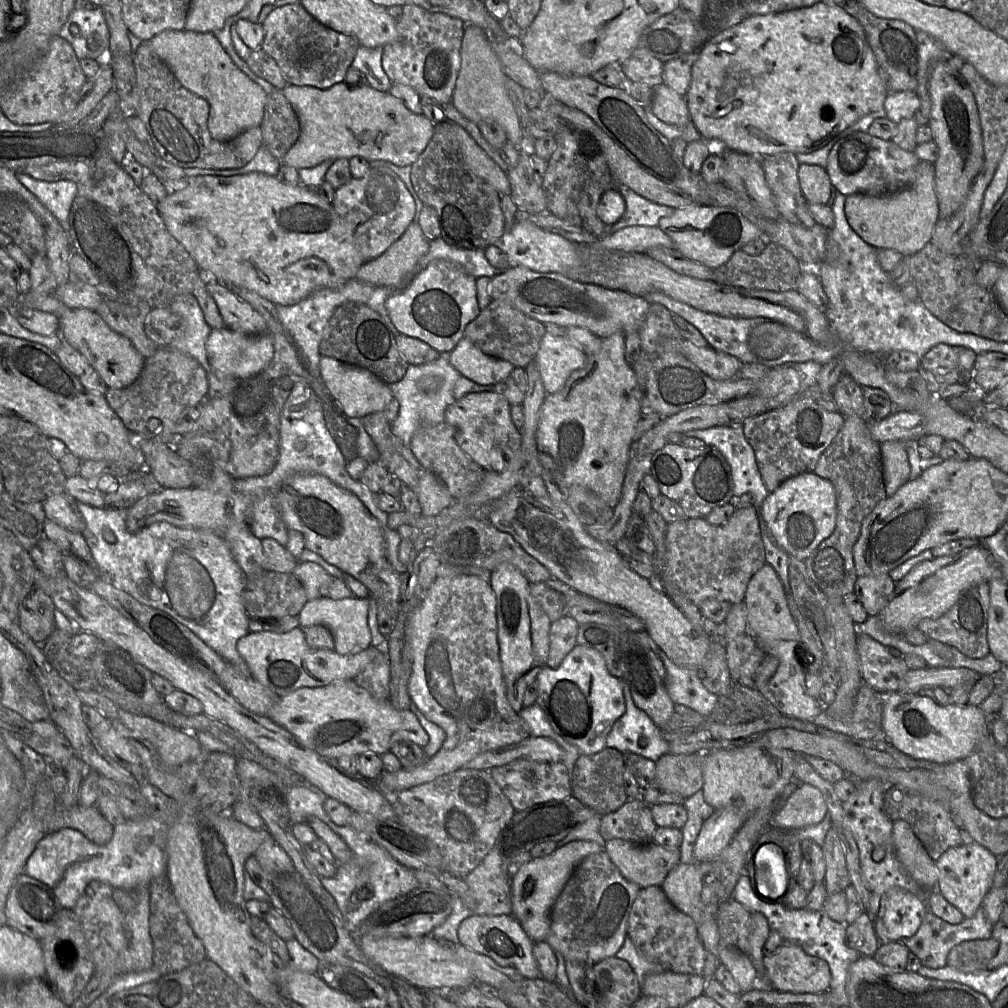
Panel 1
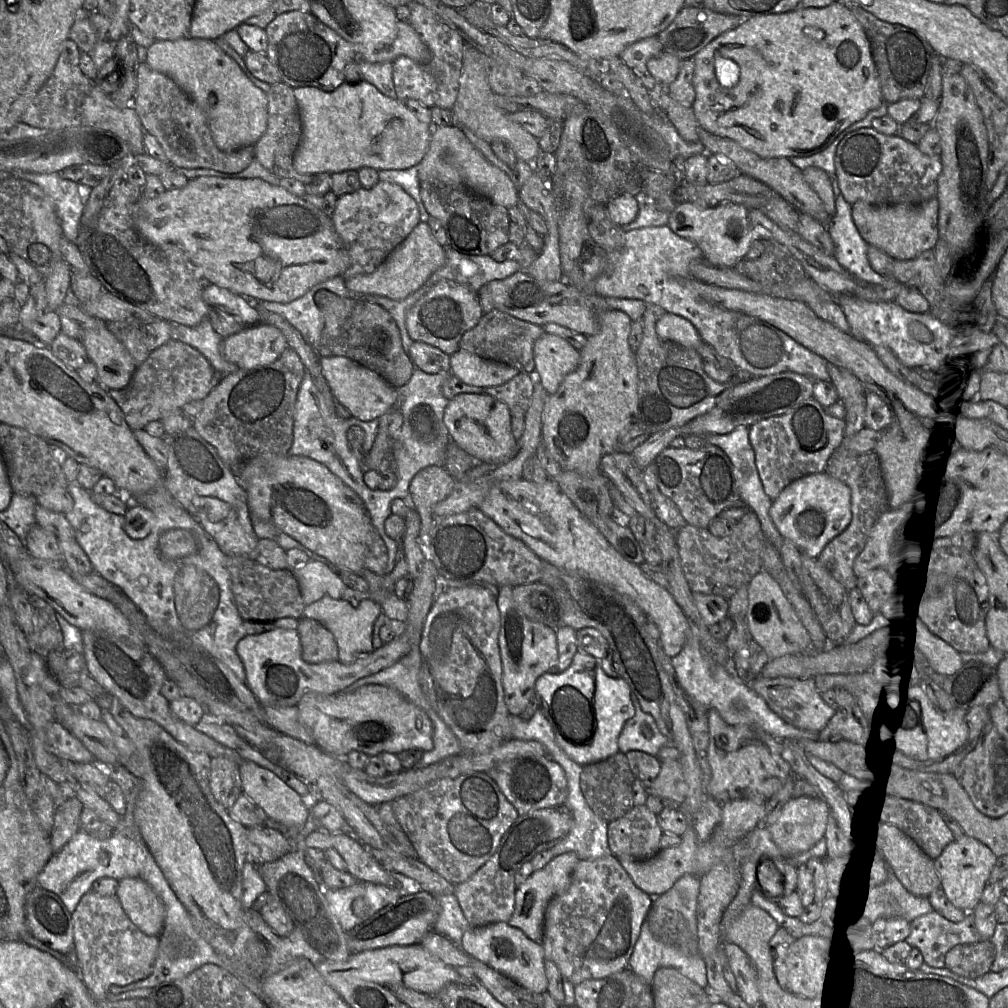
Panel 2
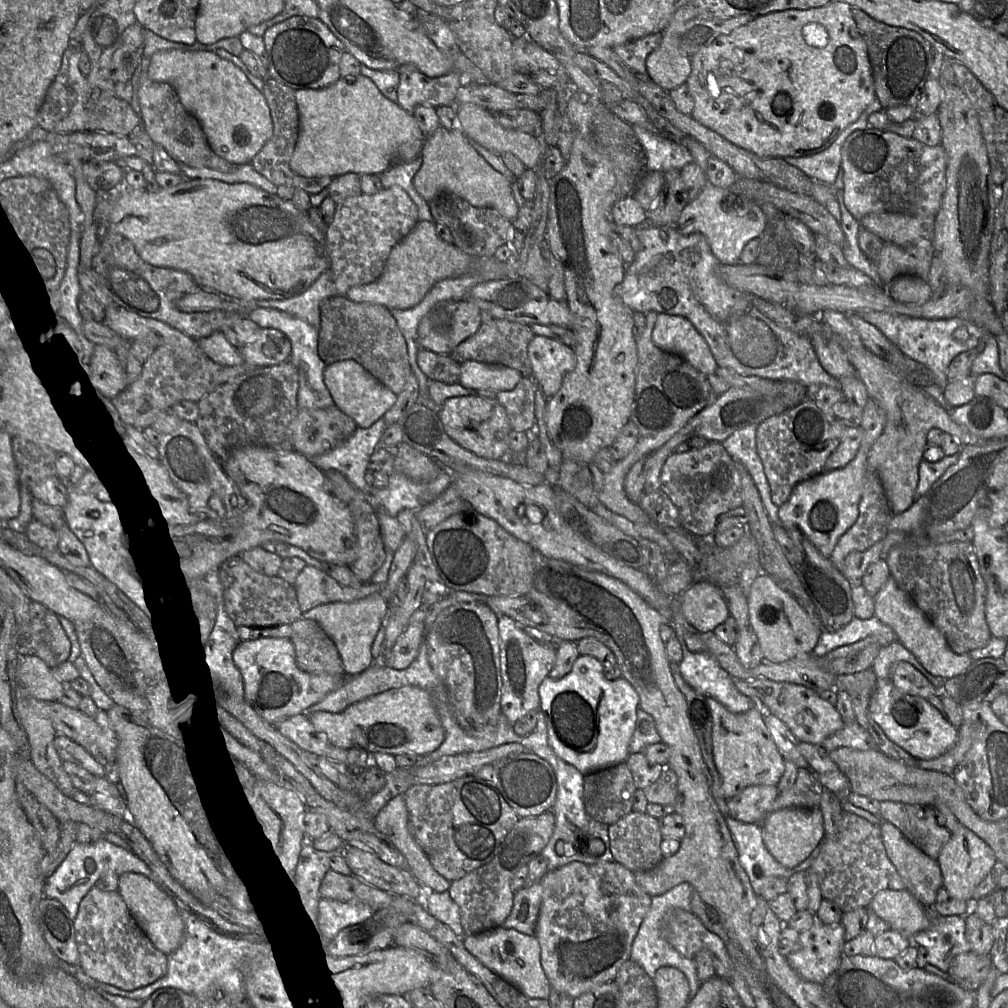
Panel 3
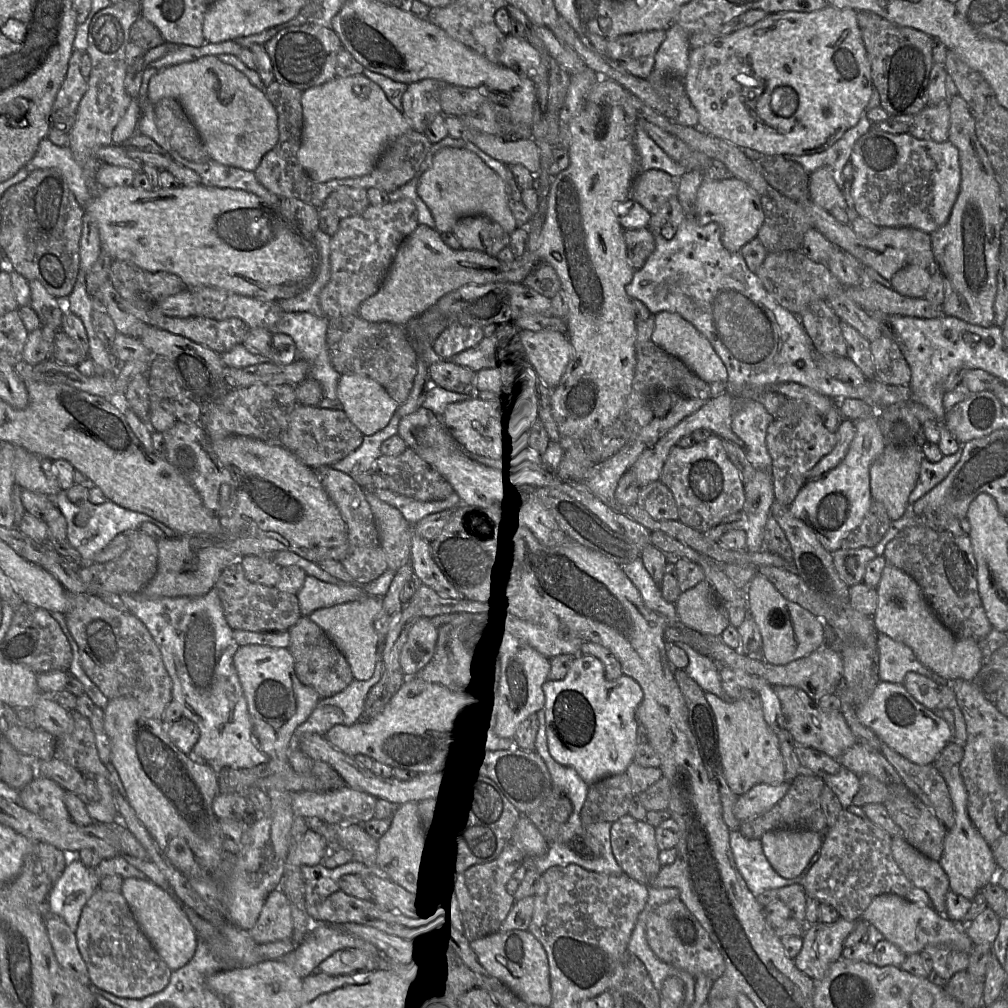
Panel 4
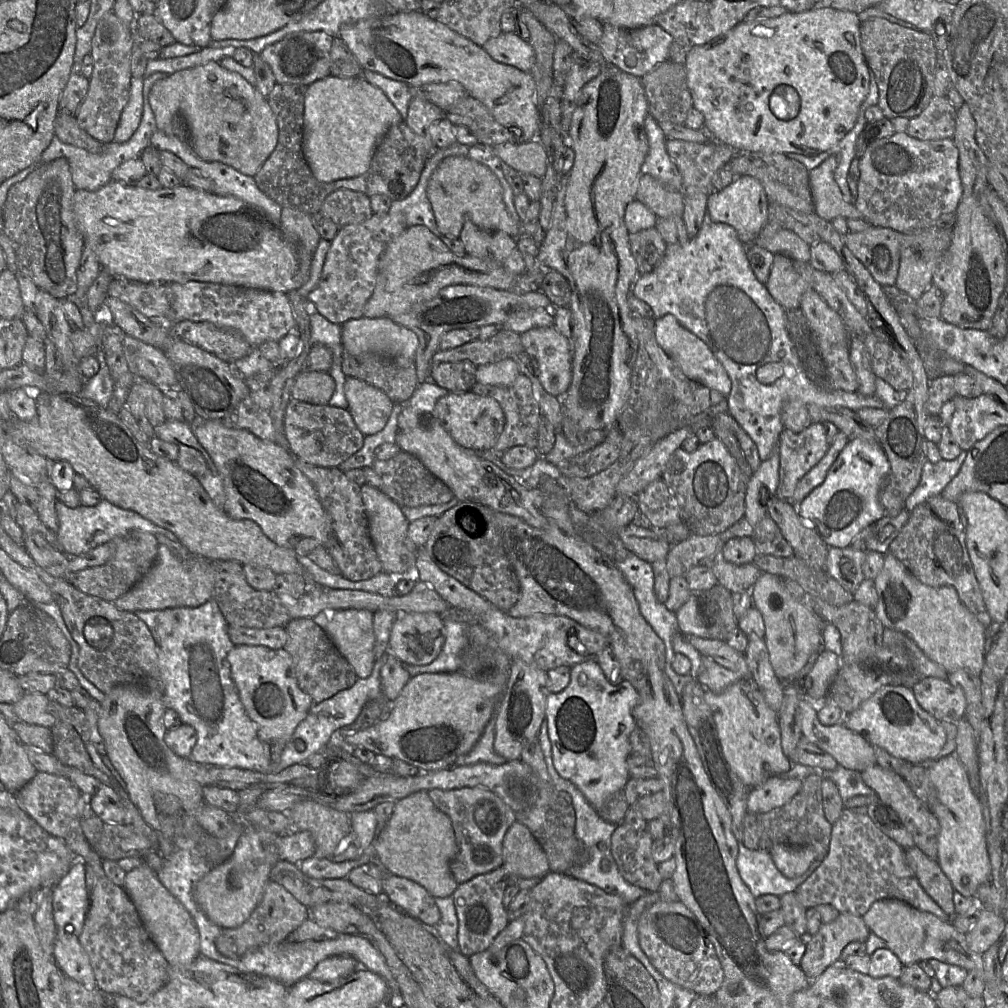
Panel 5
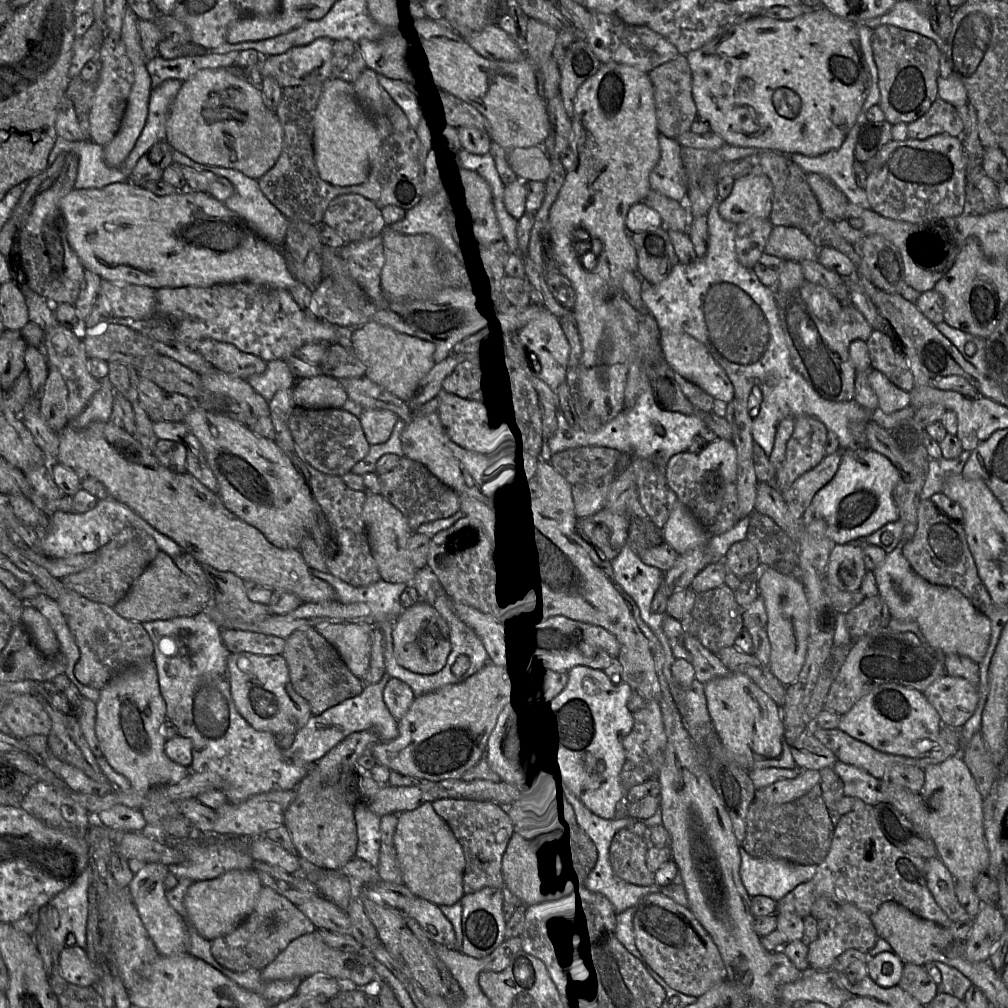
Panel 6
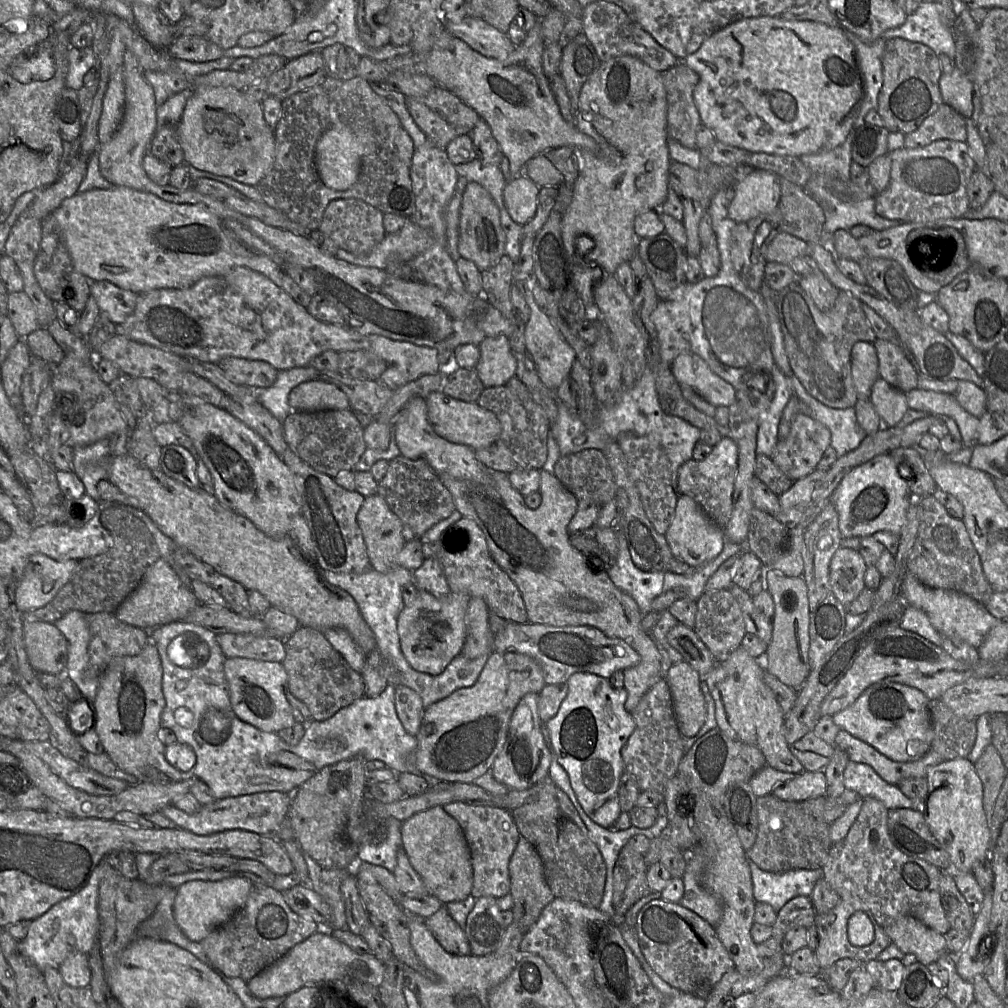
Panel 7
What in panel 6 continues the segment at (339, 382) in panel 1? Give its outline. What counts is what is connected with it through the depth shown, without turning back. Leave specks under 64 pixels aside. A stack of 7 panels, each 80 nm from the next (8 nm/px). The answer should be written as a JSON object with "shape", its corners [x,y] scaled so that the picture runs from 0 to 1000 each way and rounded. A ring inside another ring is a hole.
{"shape":[[[360,406],[356,418],[366,441],[383,438],[395,413],[383,406]]]}

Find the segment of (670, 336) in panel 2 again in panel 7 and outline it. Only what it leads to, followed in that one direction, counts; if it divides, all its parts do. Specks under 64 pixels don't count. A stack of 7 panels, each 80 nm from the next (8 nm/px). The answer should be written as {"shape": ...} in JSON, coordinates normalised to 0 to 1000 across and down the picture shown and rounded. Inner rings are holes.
{"shape":[[[688,350],[673,352],[666,361],[666,367],[674,381],[688,384],[697,395],[709,404],[728,400],[728,384],[708,370],[700,358]]]}

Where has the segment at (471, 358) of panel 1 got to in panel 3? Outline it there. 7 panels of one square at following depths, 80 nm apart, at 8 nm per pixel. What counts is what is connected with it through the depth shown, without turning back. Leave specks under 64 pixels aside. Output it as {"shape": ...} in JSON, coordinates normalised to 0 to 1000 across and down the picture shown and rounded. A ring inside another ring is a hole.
{"shape":[[[464,357],[456,361],[456,381],[461,385],[504,388],[511,385],[518,371],[509,365]]]}

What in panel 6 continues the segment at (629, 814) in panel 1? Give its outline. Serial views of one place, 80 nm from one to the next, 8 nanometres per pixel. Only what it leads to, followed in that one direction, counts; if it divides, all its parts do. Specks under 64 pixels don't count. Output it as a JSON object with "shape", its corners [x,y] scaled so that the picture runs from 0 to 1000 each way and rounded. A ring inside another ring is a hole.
{"shape":[[[622,821],[615,822],[608,830],[604,850],[611,869],[631,879],[652,878],[649,866],[642,860],[645,837]]]}

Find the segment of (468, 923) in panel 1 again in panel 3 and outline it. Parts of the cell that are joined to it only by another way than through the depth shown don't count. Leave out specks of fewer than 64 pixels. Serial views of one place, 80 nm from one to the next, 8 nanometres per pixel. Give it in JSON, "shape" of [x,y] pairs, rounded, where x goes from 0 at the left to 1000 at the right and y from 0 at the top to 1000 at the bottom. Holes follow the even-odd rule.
{"shape":[[[495,919],[459,933],[464,944],[479,957],[514,979],[526,990],[545,991],[547,977],[537,956],[537,939],[533,931],[511,922]]]}

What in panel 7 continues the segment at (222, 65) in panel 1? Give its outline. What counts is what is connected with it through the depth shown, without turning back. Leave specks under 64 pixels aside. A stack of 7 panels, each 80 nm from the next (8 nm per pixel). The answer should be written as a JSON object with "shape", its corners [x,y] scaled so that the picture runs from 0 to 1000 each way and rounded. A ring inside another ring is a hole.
{"shape":[[[232,86],[192,87],[175,123],[175,133],[183,161],[245,184],[254,185],[272,163],[273,132],[262,117],[260,103]]]}

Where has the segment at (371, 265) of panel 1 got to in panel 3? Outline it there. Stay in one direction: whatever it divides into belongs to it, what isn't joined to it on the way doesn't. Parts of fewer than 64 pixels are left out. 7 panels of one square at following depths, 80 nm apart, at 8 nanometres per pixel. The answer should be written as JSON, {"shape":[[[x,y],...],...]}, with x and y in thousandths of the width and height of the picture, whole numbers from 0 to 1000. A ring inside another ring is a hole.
{"shape":[[[416,219],[388,249],[378,274],[371,280],[347,286],[343,295],[353,301],[368,301],[384,307],[403,308],[417,301],[435,279],[460,273],[470,267],[471,255],[437,238],[431,219]]]}

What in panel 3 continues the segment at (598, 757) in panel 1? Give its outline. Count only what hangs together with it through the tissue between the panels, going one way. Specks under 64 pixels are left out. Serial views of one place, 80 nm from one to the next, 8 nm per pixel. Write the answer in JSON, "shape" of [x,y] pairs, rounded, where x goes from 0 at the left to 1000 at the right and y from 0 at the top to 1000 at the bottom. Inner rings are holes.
{"shape":[[[621,756],[579,769],[578,796],[589,813],[606,818],[627,805],[631,784]]]}

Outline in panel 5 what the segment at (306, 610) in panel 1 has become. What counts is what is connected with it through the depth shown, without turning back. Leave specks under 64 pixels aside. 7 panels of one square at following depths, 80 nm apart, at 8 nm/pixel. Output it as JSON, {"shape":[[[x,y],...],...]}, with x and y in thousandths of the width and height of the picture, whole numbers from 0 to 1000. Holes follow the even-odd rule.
{"shape":[[[341,604],[317,607],[310,614],[329,635],[336,647],[350,662],[355,673],[365,673],[371,663],[371,608],[362,604]]]}

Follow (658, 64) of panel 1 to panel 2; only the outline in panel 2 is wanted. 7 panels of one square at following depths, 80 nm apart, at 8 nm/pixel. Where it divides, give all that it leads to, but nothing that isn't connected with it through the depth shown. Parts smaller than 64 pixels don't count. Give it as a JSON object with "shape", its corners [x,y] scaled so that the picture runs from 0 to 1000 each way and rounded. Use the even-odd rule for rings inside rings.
{"shape":[[[651,35],[639,38],[637,40],[625,44],[614,54],[614,57],[626,68],[626,70],[636,80],[636,82],[640,87],[642,87],[643,89],[652,90],[654,89],[654,87],[658,86],[655,86],[654,82],[644,72],[641,63],[643,60],[654,55],[656,52],[657,52],[657,45]]]}

